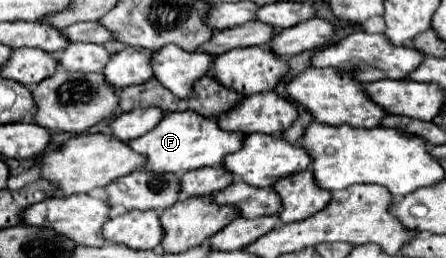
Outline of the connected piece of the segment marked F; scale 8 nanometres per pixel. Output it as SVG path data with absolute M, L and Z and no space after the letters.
M182 111L182 113L166 113L162 121L154 129L150 129L150 133L130 139L128 145L136 153L146 157L142 171L180 175L200 167L220 167L228 153L234 153L242 147L242 141L244 141L242 133L222 131L216 119L202 117L194 111Z

